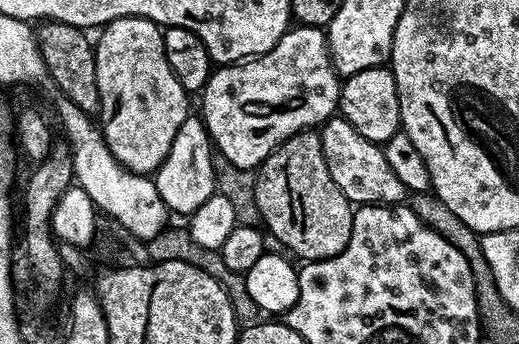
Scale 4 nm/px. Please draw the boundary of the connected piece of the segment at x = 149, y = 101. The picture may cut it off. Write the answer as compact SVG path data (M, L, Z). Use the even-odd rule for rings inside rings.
M127 16L104 25L99 36L100 41L97 39L94 44L100 95L98 124L103 131L105 144L122 167L140 176L155 174L162 166L166 154L170 154L178 126L182 126L182 122L190 114L189 93L184 91L184 87L170 70L170 62L166 62L161 25L141 16Z

